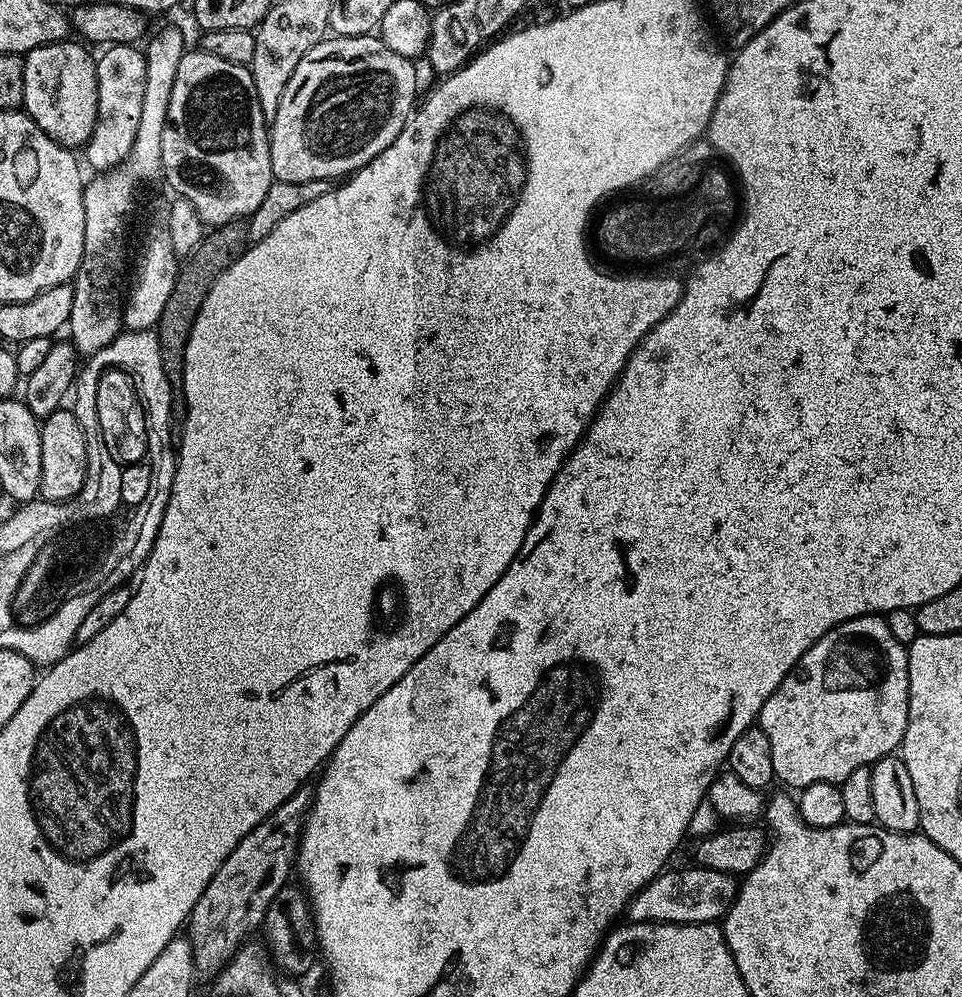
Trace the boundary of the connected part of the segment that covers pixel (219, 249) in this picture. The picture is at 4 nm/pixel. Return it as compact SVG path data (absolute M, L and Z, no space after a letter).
M233 222L213 227L204 236L197 248L189 253L183 263L179 265L179 272L176 275L173 289L166 301L166 306L162 309L161 318L154 327L156 337L160 343L162 370L166 374L166 382L170 382L170 406L172 410L169 418L169 430L173 437L179 438L184 433L184 423L188 417L188 403L184 393L184 359L186 358L186 346L190 338L190 330L198 318L198 310L202 310L202 302L206 302L206 294L210 294L210 286L214 286L216 279L230 266L234 266L234 262L238 262L238 258L242 255L245 248L249 247L249 244L248 230L243 223Z

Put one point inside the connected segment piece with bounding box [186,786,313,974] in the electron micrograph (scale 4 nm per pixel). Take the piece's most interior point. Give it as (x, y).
(235, 903)

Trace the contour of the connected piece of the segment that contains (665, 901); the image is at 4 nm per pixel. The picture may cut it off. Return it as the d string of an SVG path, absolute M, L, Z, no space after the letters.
M699 866L665 870L647 884L628 904L626 916L634 924L710 924L721 921L739 888L728 872Z

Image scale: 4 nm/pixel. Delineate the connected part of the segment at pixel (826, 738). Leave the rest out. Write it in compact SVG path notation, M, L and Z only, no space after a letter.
M877 614L850 618L846 622L834 626L834 630L822 634L822 638L818 638L818 642L814 642L814 646L810 646L810 650L806 650L806 654L802 654L802 658L792 667L790 674L786 674L786 678L782 678L778 690L774 690L774 694L770 694L770 698L766 698L766 706L762 706L758 726L766 734L766 738L770 738L770 758L774 758L775 779L789 784L793 790L799 790L806 786L814 786L814 782L830 782L839 785L846 778L850 778L850 774L854 774L854 770L869 767L881 760L883 756L893 755L900 747L907 721L908 650L905 645L898 642L898 638L894 638L894 634L890 634L887 619L883 615Z

